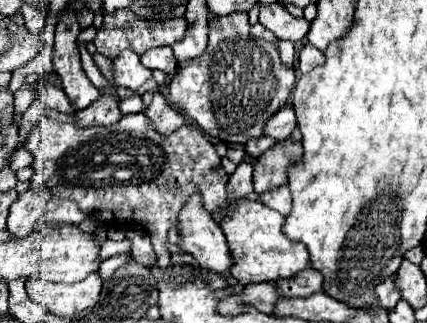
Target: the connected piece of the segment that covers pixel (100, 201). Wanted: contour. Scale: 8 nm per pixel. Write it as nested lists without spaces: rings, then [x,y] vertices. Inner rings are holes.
[[[144,112],[122,116],[112,126],[92,126],[92,128],[76,128],[72,124],[54,120],[44,116],[38,126],[34,126],[24,142],[24,148],[32,152],[32,188],[40,188],[42,184],[50,188],[52,200],[56,202],[76,202],[80,210],[104,222],[108,228],[142,228],[152,238],[154,252],[158,256],[158,264],[170,264],[168,252],[168,230],[178,226],[178,214],[190,196],[198,194],[202,198],[202,206],[212,214],[228,206],[226,184],[228,176],[220,166],[220,156],[216,154],[216,146],[196,128],[186,124],[168,136],[160,136],[160,132],[152,132],[152,124]]]

